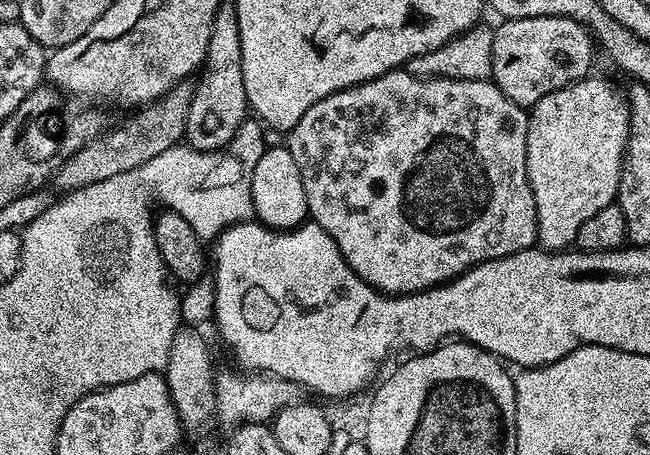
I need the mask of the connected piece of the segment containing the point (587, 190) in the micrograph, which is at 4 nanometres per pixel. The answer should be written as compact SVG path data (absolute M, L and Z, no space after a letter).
M575 80L567 88L554 90L532 105L526 134L526 174L536 207L536 238L545 250L564 250L575 245L582 224L602 206L613 203L628 137L628 105L604 80Z

